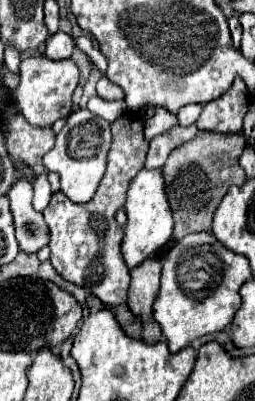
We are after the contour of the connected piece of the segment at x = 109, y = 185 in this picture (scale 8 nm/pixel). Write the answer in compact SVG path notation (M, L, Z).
M125 112L113 122L113 144L109 150L107 172L99 184L97 194L87 204L73 204L63 192L53 194L49 206L43 210L45 222L51 230L51 264L67 282L89 288L105 306L119 306L127 302L129 290L129 268L121 256L123 228L115 222L115 212L125 204L127 188L143 168L149 142L143 136L143 120Z

